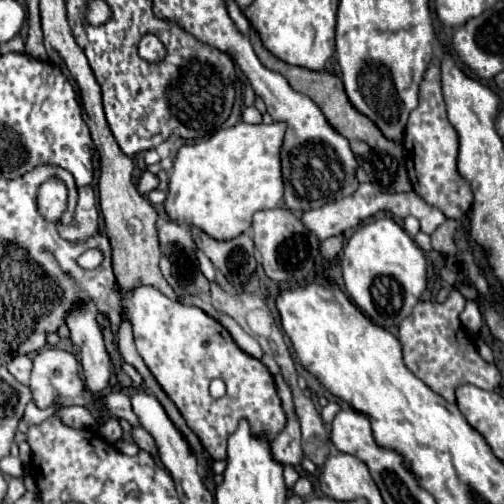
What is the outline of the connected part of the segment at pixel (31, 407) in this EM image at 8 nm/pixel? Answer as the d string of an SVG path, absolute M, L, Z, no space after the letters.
M30 402L30 404L26 406L26 412L24 412L24 420L22 420L22 422L42 422L42 420L46 420L50 414L52 414L50 408L38 408L34 402Z

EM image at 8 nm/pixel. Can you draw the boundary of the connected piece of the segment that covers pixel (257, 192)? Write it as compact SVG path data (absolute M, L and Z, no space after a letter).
M246 124L218 130L208 140L182 146L170 172L166 212L178 224L202 228L216 240L230 240L246 232L258 210L282 204L280 148L286 124Z

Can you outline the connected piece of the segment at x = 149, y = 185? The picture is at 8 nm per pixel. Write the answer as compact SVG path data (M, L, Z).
M144 172L140 178L140 184L138 184L138 190L142 194L148 194L154 188L158 188L158 176L154 172Z

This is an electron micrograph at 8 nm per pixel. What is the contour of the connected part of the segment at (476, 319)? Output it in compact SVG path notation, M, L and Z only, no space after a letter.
M468 300L464 312L460 314L460 320L462 320L462 324L464 324L468 330L480 330L480 326L484 324L484 316L482 316L482 312L480 312L478 302Z

